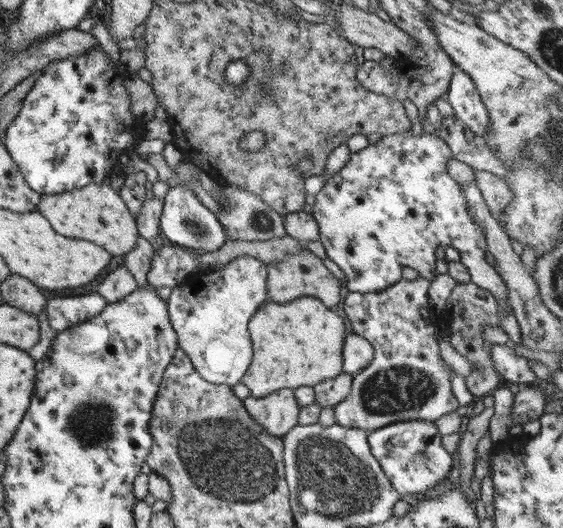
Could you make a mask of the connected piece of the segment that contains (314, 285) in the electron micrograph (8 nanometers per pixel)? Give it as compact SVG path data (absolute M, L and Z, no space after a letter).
M301 249L301 252L297 254L287 254L283 260L275 264L267 264L266 269L265 283L268 301L285 304L293 299L306 296L317 299L329 309L334 309L339 303L340 283L323 266L323 261L307 249Z

